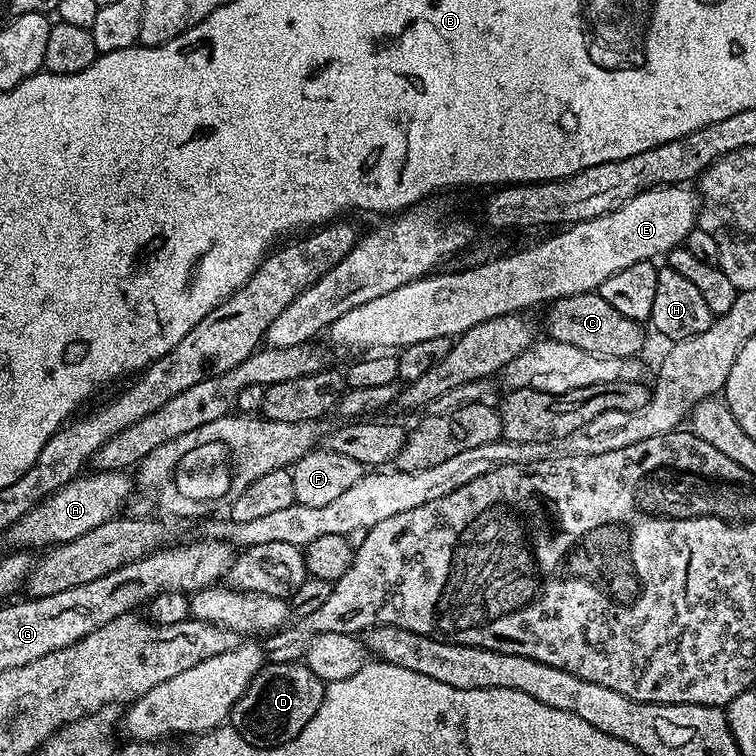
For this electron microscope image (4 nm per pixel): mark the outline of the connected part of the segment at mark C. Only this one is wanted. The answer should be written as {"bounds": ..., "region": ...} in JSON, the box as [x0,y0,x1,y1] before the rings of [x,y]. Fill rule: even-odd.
{"bounds":[547,291,644,358],"region":[[[599,291],[574,294],[570,298],[551,301],[547,305],[548,332],[551,339],[558,342],[570,342],[570,346],[578,346],[578,350],[590,350],[590,354],[614,354],[614,358],[626,358],[627,356],[639,357],[644,348],[644,332],[641,321],[626,318],[626,314],[618,314],[606,298],[602,298]]]}

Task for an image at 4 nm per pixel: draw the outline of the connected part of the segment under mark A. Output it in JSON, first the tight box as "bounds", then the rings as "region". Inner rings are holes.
{"bounds":[6,471,133,550],"region":[[[93,471],[92,476],[88,475],[77,476],[66,486],[47,496],[41,504],[34,506],[34,510],[18,518],[18,522],[14,522],[14,526],[6,533],[7,539],[12,539],[11,547],[16,550],[47,550],[57,544],[70,542],[74,538],[82,538],[82,534],[94,530],[94,526],[102,526],[102,522],[117,519],[125,511],[133,495],[133,477],[131,480],[127,471]]]}

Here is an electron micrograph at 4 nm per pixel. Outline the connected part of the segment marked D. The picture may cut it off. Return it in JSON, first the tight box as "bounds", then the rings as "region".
{"bounds":[230,662,326,748],"region":[[[304,662],[294,664],[265,663],[246,686],[242,698],[234,702],[230,717],[231,727],[238,729],[247,740],[261,748],[276,748],[290,742],[306,730],[306,722],[318,714],[326,684]]]}

